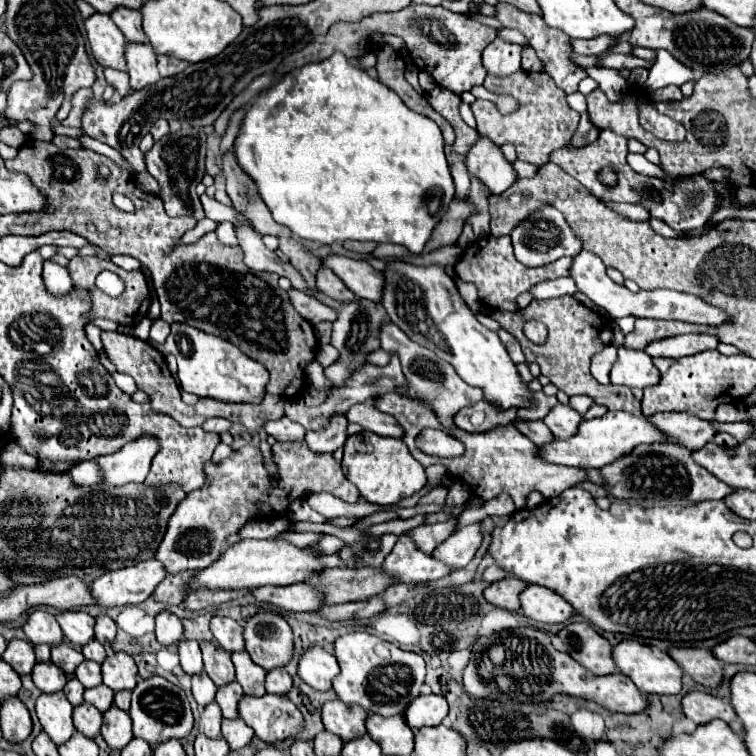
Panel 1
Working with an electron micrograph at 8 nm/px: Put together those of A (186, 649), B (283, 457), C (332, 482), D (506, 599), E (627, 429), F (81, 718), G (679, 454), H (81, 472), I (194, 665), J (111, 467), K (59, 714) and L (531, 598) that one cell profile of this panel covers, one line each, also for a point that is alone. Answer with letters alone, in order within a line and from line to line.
A I
B C
D
E
F
G
H
J
K
L

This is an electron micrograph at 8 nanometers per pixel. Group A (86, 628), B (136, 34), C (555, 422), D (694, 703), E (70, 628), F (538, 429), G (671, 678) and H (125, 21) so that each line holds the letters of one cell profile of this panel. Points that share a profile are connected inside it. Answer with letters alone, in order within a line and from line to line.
A E
B H
C
D
F
G

